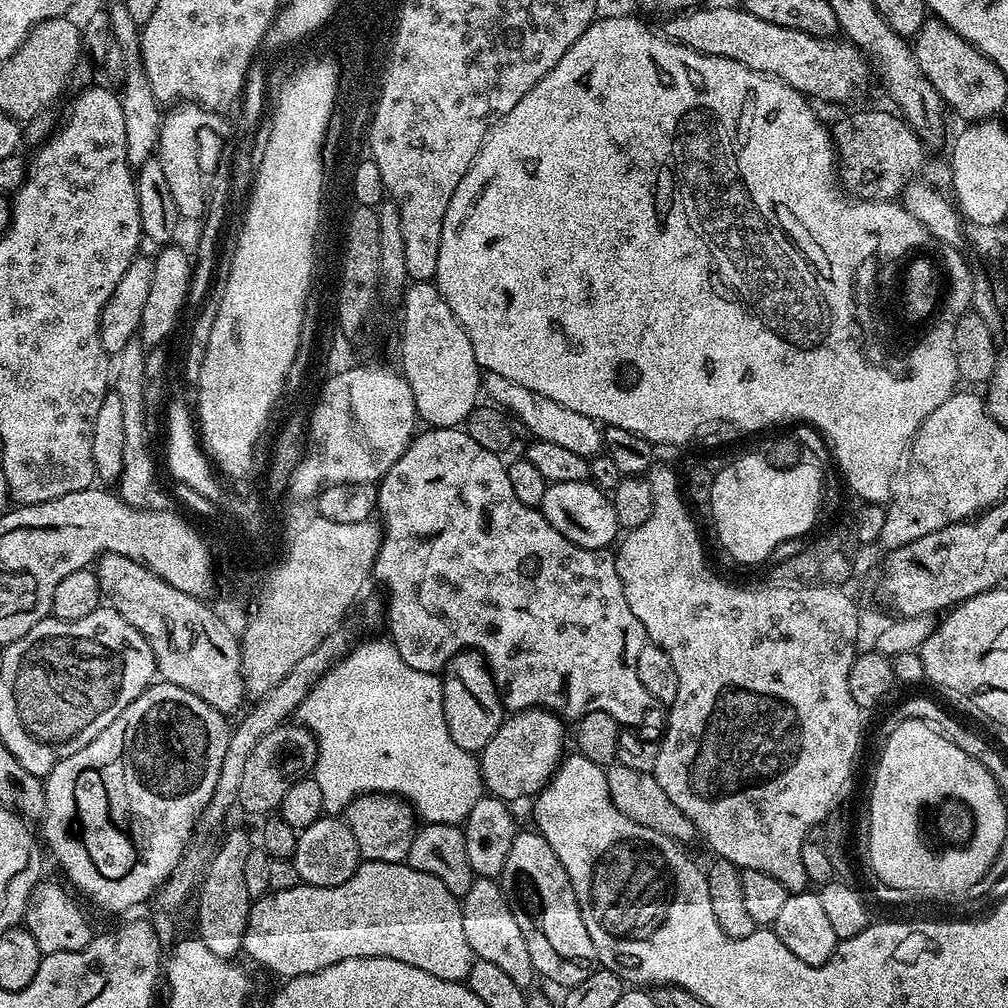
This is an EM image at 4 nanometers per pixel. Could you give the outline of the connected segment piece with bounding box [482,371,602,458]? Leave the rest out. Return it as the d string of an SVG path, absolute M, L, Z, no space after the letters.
M485 371L483 373L482 388L493 405L511 414L517 421L520 419L533 432L531 435L535 439L554 442L554 446L562 446L565 450L570 450L585 458L591 458L601 451L601 425L595 420L586 418L586 414L578 414L578 410L566 410L566 406L554 402L554 398L546 398L546 394L526 390L526 386L518 386L518 382L510 382L497 372Z

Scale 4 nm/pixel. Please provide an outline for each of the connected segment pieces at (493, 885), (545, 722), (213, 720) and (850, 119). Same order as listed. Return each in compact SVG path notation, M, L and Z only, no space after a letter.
M492 878L473 879L470 890L460 900L462 910L462 927L466 933L466 942L470 942L470 950L477 960L494 962L513 982L518 982L522 989L531 989L532 976L537 975L530 962L530 950L526 950L526 938L522 938L522 930L518 926L506 898L502 894L499 883Z
M528 708L524 712L513 712L500 725L500 729L490 738L484 751L479 753L480 773L484 779L484 787L493 796L505 802L524 800L535 797L548 785L548 779L559 768L564 752L564 724L565 721L547 708Z
M153 682L90 746L82 746L78 754L62 758L43 777L46 806L42 840L68 875L67 883L81 897L89 896L108 912L124 912L155 897L178 866L198 818L206 810L214 786L218 786L218 770L222 770L230 735L230 724L224 720L225 713L214 710L202 698L190 694L190 690Z
M895 111L852 112L849 116L842 117L836 125L831 125L830 131L843 183L856 188L857 197L870 200L892 200L899 197L905 186L915 177L912 175L924 164L924 151L926 151L924 141Z

